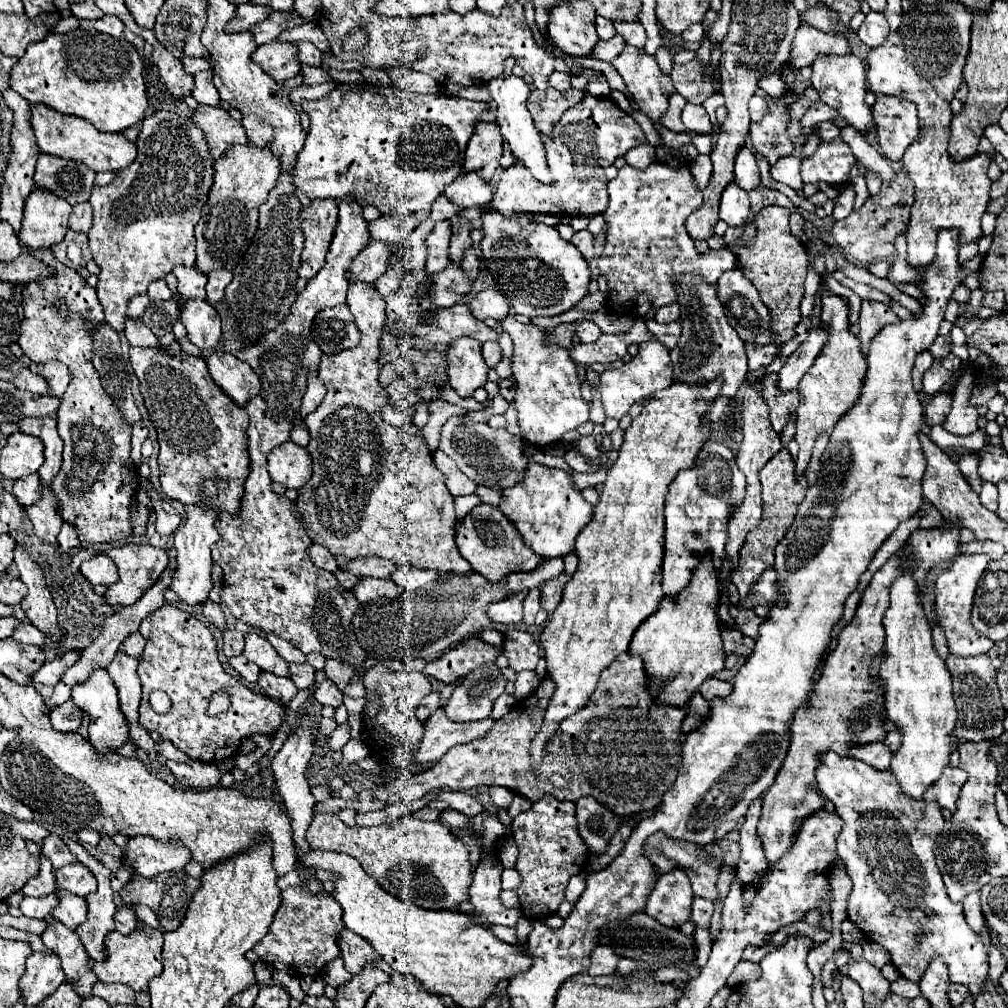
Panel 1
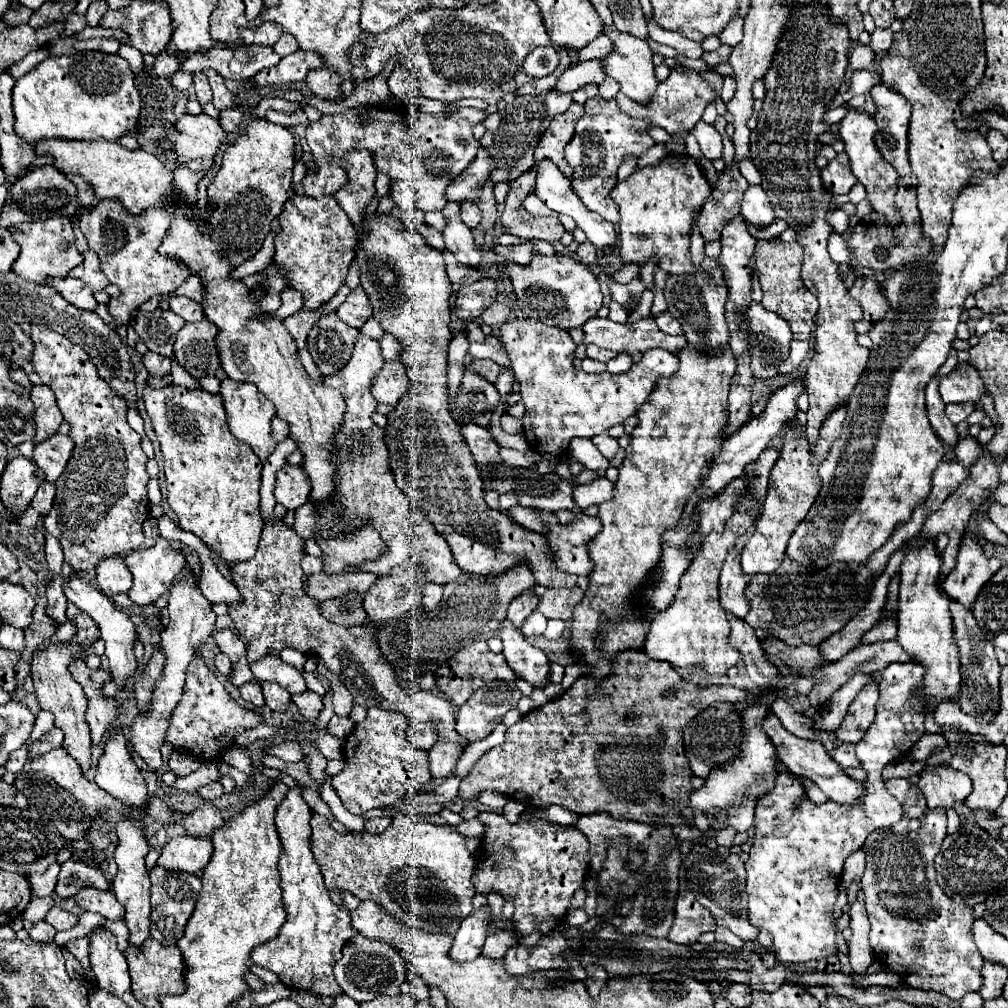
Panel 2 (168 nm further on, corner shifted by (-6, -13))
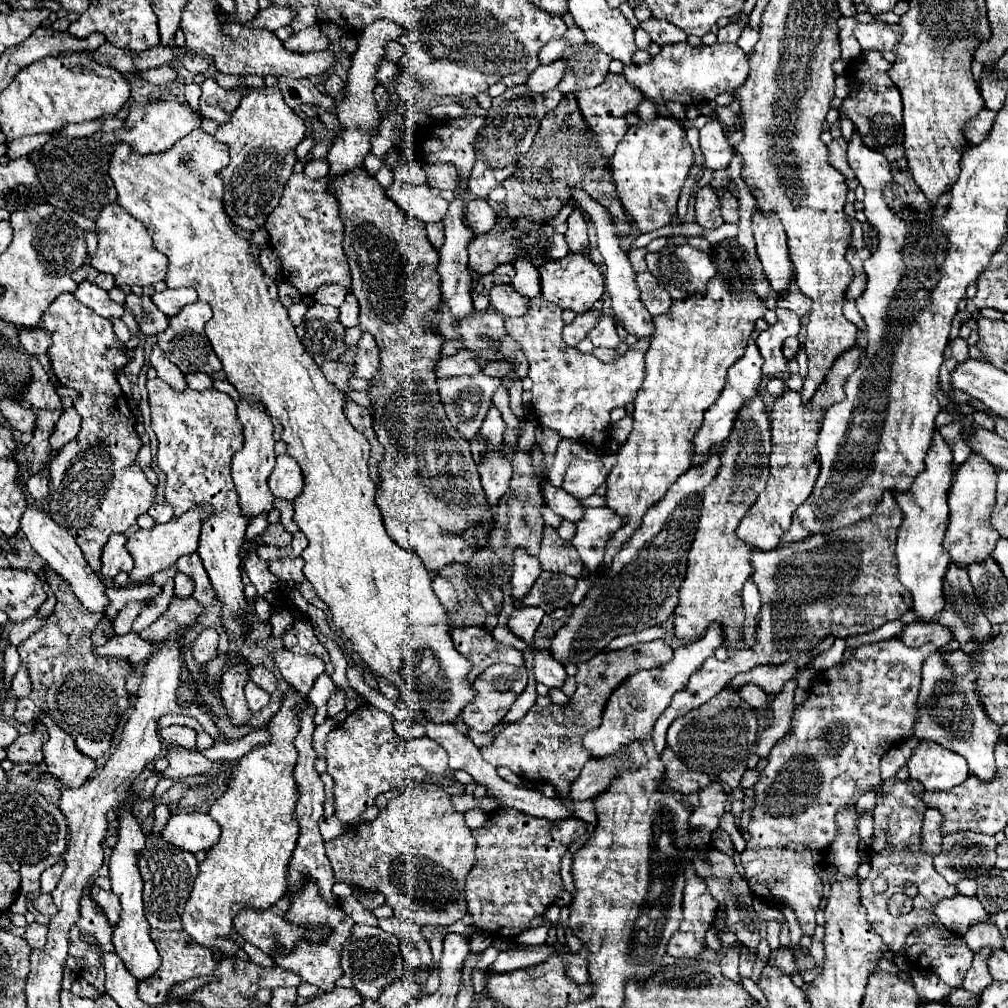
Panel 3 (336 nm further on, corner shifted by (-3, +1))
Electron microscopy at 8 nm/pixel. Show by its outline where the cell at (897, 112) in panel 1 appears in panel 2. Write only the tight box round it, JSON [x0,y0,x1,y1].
[870,84,912,176]

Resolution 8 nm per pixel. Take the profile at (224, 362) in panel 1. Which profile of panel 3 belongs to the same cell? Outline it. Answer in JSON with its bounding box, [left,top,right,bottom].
[233,398,275,518]

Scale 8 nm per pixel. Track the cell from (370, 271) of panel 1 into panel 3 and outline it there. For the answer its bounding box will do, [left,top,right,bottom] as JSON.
[339,292,359,328]

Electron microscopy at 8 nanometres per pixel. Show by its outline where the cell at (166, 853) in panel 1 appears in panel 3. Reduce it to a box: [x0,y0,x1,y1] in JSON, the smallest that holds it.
[161,812,219,852]

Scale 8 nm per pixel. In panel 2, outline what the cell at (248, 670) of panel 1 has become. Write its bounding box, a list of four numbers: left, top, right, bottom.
[238,680,264,708]

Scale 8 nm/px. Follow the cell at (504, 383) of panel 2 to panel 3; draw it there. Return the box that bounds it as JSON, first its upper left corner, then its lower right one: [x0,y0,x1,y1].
[469,406,505,464]

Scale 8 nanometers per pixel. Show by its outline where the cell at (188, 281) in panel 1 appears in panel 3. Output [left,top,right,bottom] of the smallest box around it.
[151,288,197,318]

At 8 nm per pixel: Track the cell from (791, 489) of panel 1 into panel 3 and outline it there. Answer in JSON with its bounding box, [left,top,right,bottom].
[737,346,861,550]

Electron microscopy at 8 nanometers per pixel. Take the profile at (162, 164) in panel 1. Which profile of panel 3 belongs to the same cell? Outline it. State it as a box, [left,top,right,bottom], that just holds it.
[91,204,167,286]

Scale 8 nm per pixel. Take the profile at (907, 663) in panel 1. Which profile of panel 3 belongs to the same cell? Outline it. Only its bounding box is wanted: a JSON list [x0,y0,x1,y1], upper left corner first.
[895,432,953,620]

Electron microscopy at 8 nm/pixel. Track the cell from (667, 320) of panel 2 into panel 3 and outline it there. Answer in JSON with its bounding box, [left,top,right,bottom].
[637,272,671,316]

